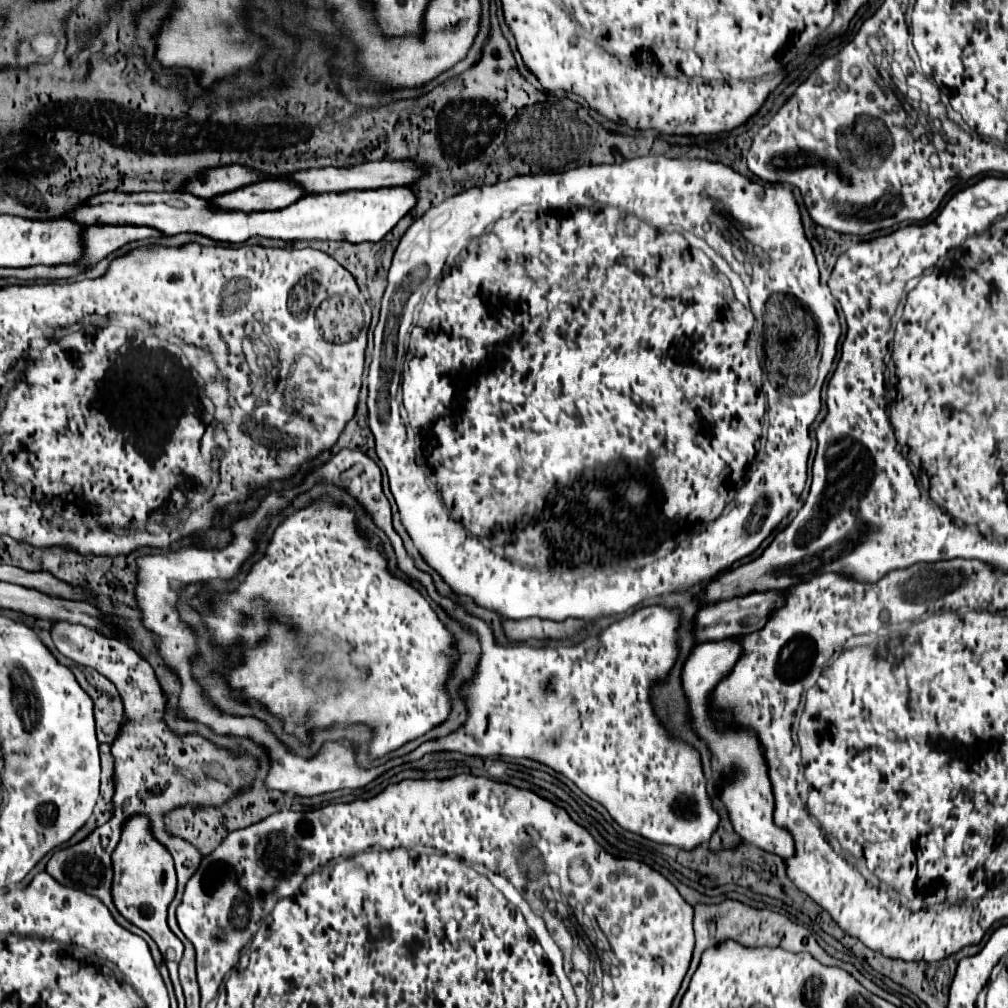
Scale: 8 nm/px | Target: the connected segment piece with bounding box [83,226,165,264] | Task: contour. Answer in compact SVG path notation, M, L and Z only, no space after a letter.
M89 226L85 232L85 260L89 264L103 260L105 256L115 252L117 248L123 248L125 244L165 236L149 226Z

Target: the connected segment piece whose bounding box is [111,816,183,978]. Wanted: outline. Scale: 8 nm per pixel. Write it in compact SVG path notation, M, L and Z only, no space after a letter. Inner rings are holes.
M129 818L123 826L121 840L113 852L113 902L125 920L129 920L155 940L171 978L177 978L177 966L183 956L183 942L167 926L167 906L175 896L175 884L177 876L171 854L151 836L147 818Z

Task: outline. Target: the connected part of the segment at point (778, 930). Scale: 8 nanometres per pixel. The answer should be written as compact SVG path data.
M725 900L725 902L717 904L717 906L695 906L695 920L693 920L693 926L695 926L695 952L693 952L693 960L691 960L691 968L689 968L689 970L695 970L695 968L697 968L697 964L699 964L699 960L701 960L701 954L703 954L707 948L719 946L719 944L723 944L723 942L727 942L727 940L735 940L735 942L739 942L741 946L747 946L747 948L763 948L763 946L769 946L769 948L783 948L783 950L787 950L787 952L799 952L799 950L803 950L803 952L813 954L813 956L815 956L821 964L825 964L825 966L839 966L839 968L847 970L847 972L849 972L851 976L855 976L869 992L873 992L873 994L877 994L877 996L881 996L881 998L885 998L885 1000L889 1000L889 1002L897 1002L895 996L887 994L885 990L881 990L879 986L875 986L871 980L863 978L863 976L855 970L855 966L845 964L845 962L841 962L841 960L835 960L835 958L831 958L829 954L825 954L825 952L819 948L819 944L815 942L813 934L811 934L807 928L803 928L803 926L799 926L799 924L793 924L789 918L785 918L785 916L781 916L781 914L777 914L777 912L771 912L771 910L755 910L755 908L749 908L749 906L741 904L741 902Z

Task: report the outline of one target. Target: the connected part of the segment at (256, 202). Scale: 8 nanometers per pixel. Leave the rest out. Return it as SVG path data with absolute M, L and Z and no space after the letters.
M263 180L251 186L241 186L235 192L227 192L221 198L211 198L211 204L223 210L239 212L263 212L263 210L283 210L295 204L299 198L307 196L303 186L291 186L287 180Z

